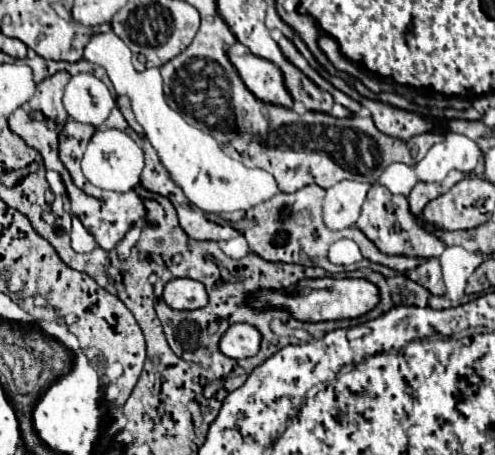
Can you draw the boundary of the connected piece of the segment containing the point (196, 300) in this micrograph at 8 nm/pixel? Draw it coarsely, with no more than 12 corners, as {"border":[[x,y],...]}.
{"border":[[173,279],[163,299],[171,309],[201,309],[209,303],[205,285]]}

